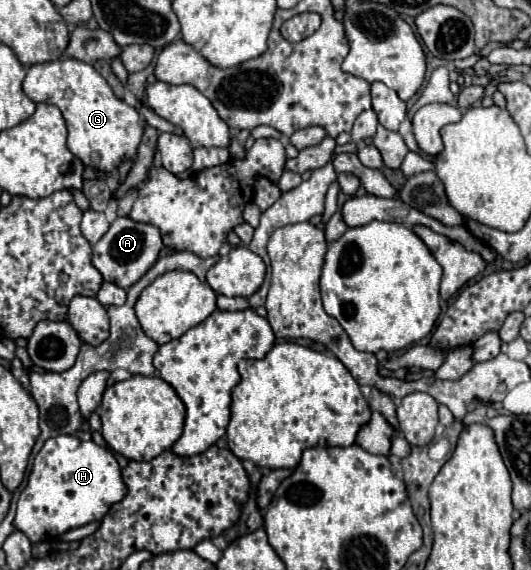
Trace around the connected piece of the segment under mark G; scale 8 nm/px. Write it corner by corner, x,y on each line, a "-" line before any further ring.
55,59
35,63
23,81
25,95
35,103
51,103
61,109
67,123
67,147
85,165
111,173
123,159
133,159
143,135
139,111
117,99
107,81
87,63
77,59

